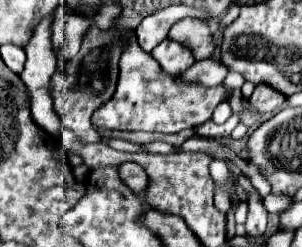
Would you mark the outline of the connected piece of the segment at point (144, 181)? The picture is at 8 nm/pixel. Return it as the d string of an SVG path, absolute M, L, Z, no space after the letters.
M125 162L125 164L121 164L117 170L119 170L119 176L121 176L121 182L127 184L133 192L141 194L141 192L147 188L149 178L147 178L145 170L143 170L139 164Z

